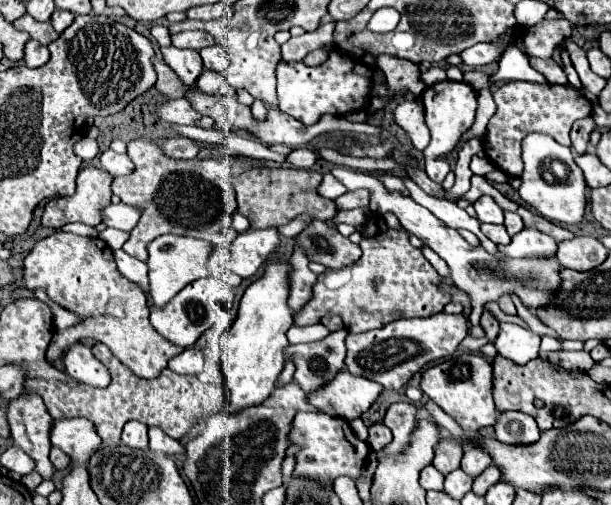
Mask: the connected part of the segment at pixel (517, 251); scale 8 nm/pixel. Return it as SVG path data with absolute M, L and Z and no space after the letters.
M524 228L520 234L512 236L508 246L500 246L500 252L510 258L554 258L556 240L540 230Z

